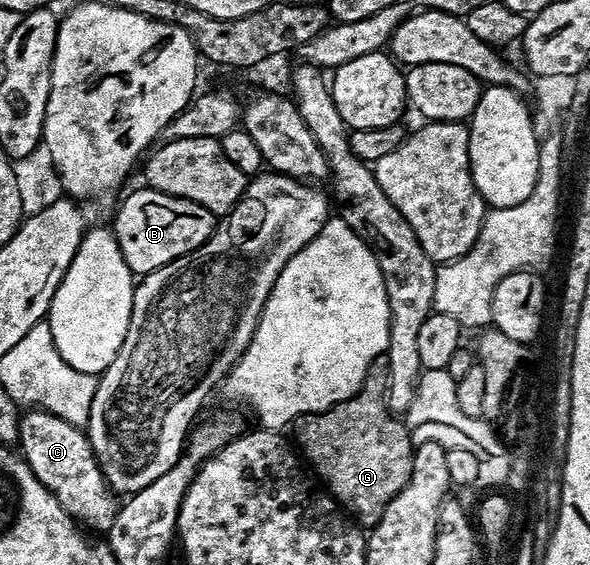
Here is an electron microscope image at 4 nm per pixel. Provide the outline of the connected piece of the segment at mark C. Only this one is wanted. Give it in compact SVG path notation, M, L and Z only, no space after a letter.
M28 410L20 418L18 451L30 470L34 470L34 478L58 498L58 506L62 506L77 524L96 534L106 534L110 526L114 526L118 496L106 482L94 458L85 429L75 428L66 422L66 418L58 418L49 412Z

